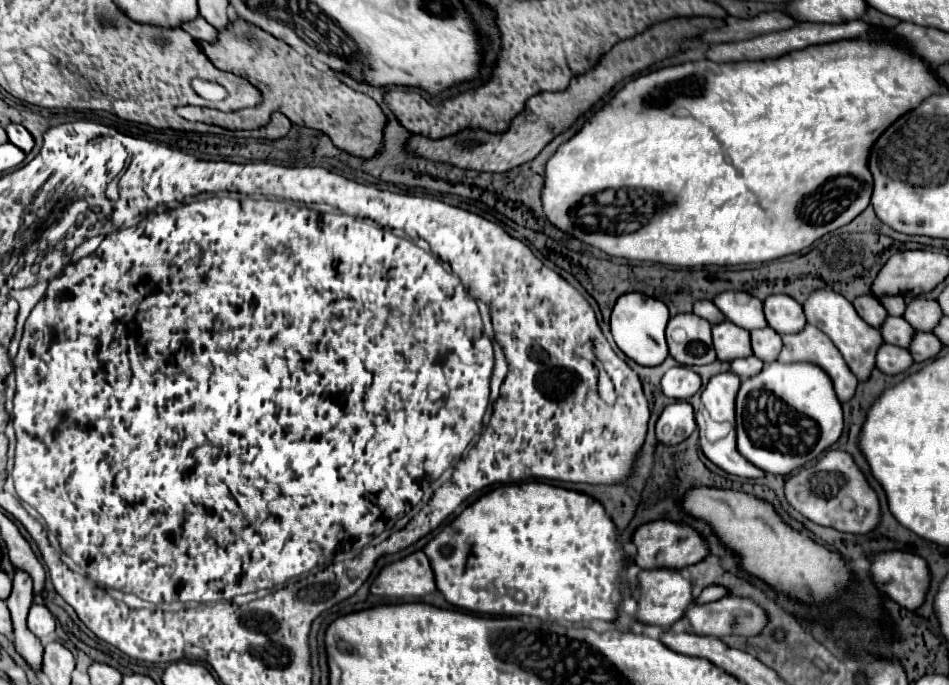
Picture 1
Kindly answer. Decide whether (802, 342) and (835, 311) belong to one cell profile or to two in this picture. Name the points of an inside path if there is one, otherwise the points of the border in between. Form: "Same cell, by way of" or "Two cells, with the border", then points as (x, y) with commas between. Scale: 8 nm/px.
Two cells, with the border (807, 323), (822, 330), (832, 340), (834, 346), (838, 348), (840, 354), (844, 357), (848, 368), (856, 375), (859, 382)

